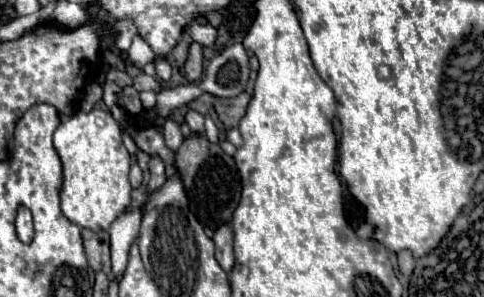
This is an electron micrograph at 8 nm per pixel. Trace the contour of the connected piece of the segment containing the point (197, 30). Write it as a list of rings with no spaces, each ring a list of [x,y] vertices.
[[[194,20],[194,22],[190,22],[190,24],[186,26],[186,32],[188,32],[200,46],[212,46],[212,44],[216,42],[216,28],[212,28],[210,24],[202,26],[202,24],[198,24],[198,22]]]

